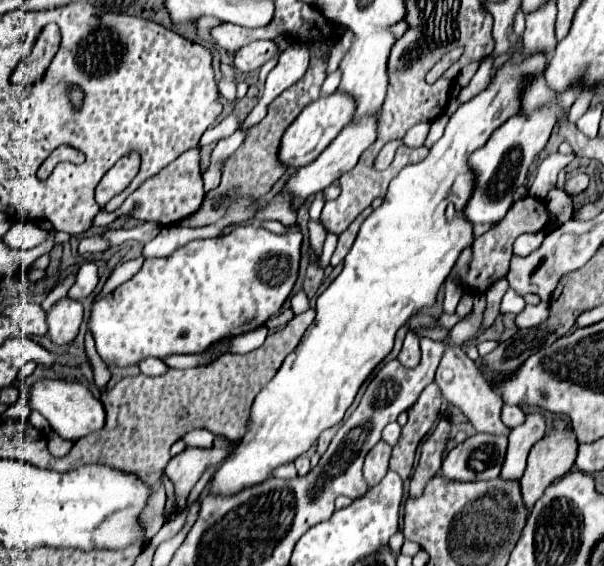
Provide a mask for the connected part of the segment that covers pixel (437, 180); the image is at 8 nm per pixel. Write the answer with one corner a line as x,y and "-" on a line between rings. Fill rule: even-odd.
528,56
522,66
504,64
498,68
484,92
456,108
456,112
450,116
444,136
430,148
430,154
418,164
404,166
390,182
382,204
362,222
358,238
344,258
342,272
316,300
314,322
304,332
296,350
286,356
276,376
256,396
246,434
240,442
236,442
226,460
212,474
210,494
234,496
244,488
258,486
260,482
272,478
272,472
278,466
290,464
300,454
310,450
324,430
342,422
364,380
390,354
396,330
408,322
412,312
416,314
434,306
440,286
456,264
460,250
472,244
472,226
460,214
452,222
448,222
444,216
448,202
454,202
458,210
462,210
468,202
472,192
472,170
468,168
468,156
478,150
510,116
520,112
520,88
524,86
520,80
524,80
524,74
532,76
542,72
546,62
548,60
542,56

